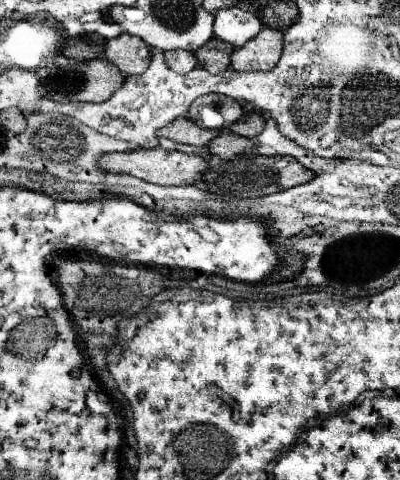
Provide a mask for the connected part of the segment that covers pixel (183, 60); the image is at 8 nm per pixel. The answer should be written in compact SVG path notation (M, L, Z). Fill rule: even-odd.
M167 51L165 53L165 63L171 67L175 73L189 73L191 69L197 67L195 55L191 51Z

